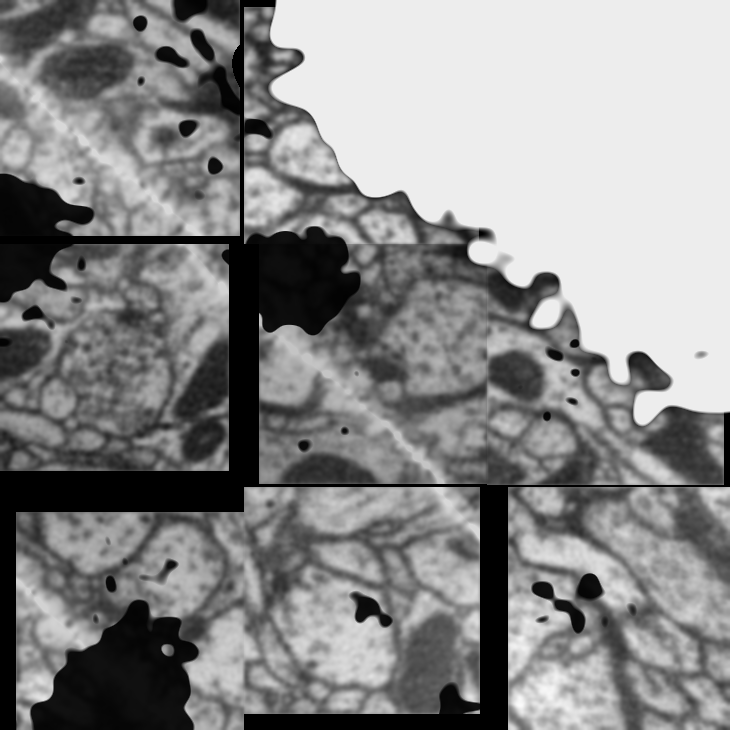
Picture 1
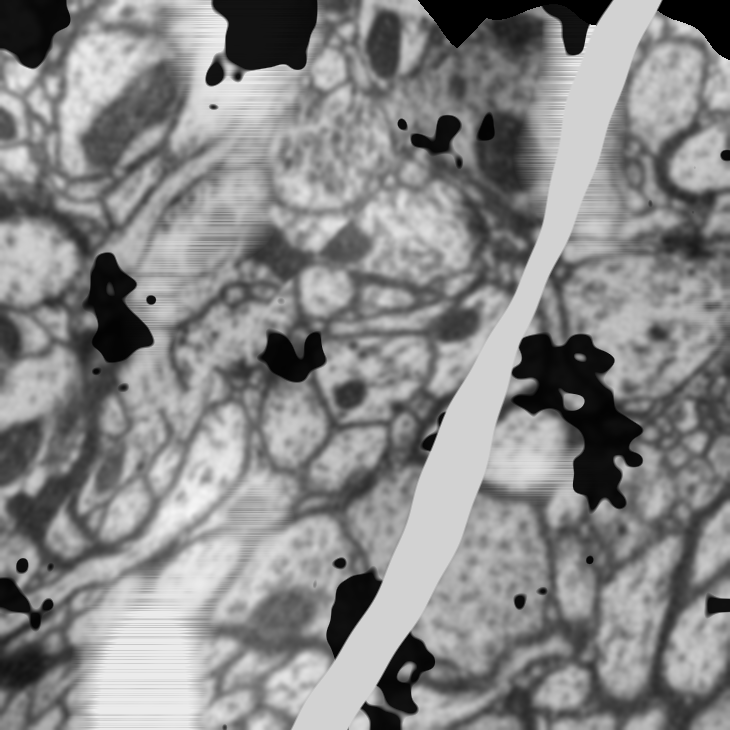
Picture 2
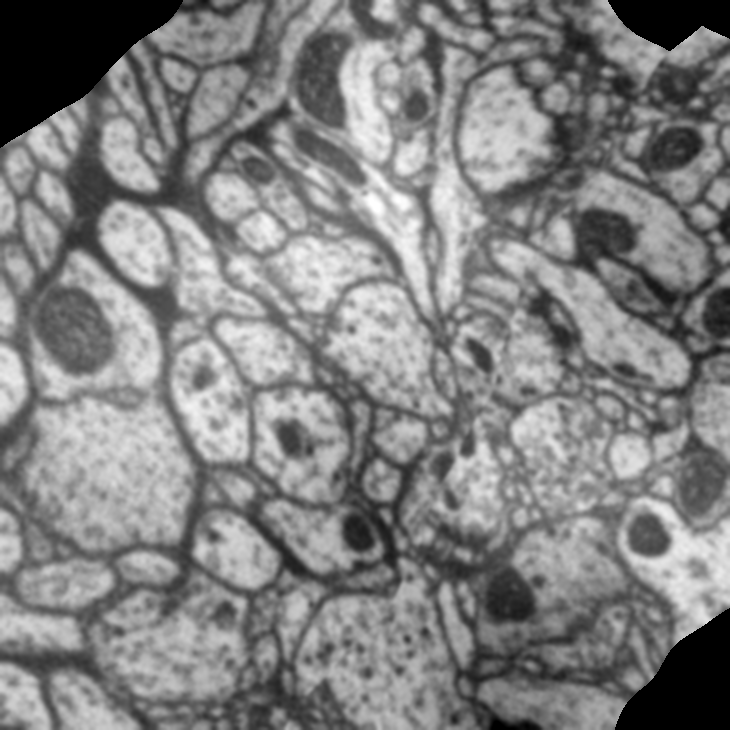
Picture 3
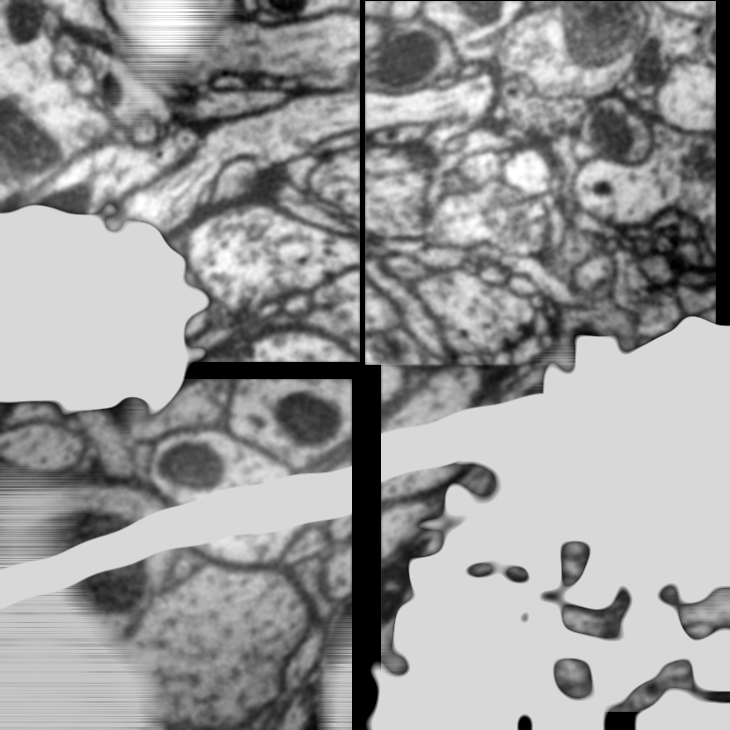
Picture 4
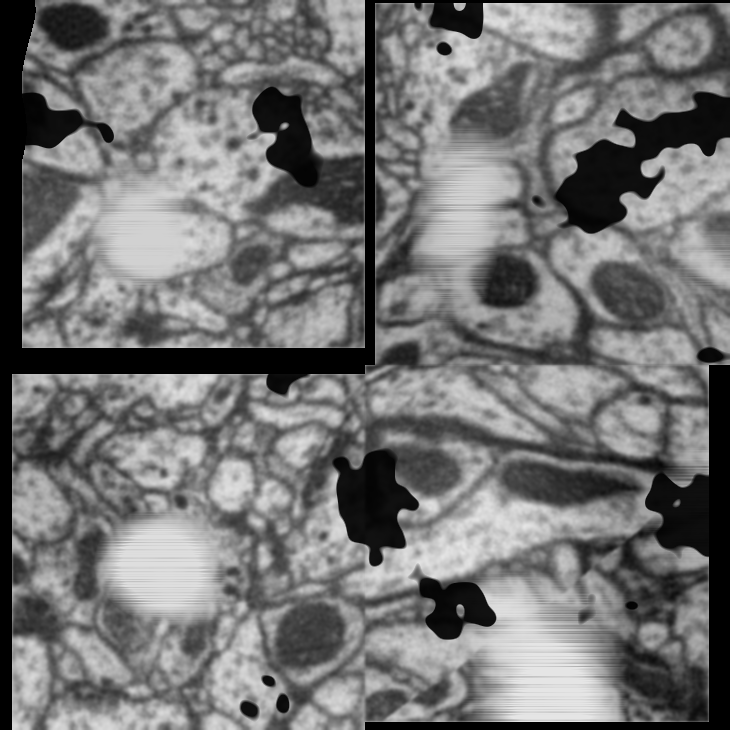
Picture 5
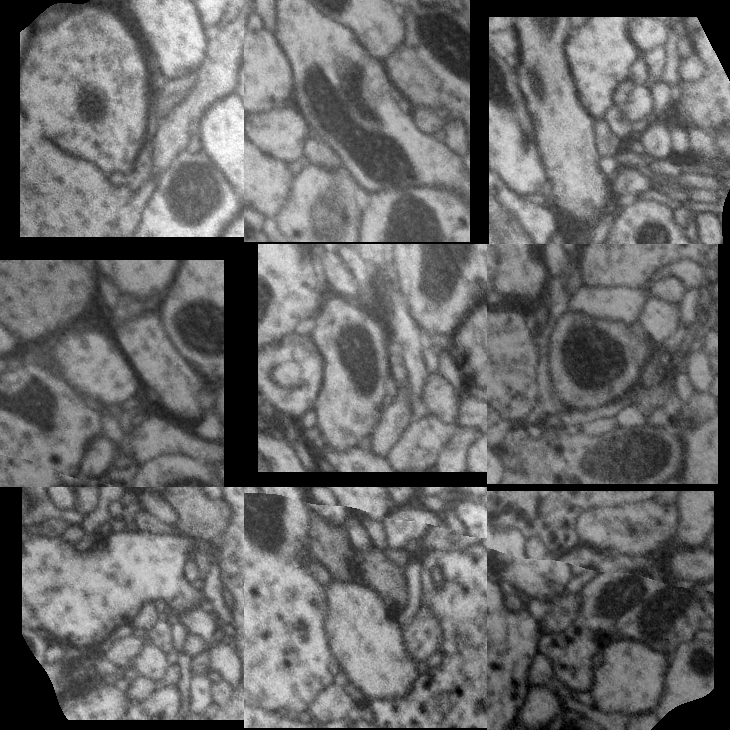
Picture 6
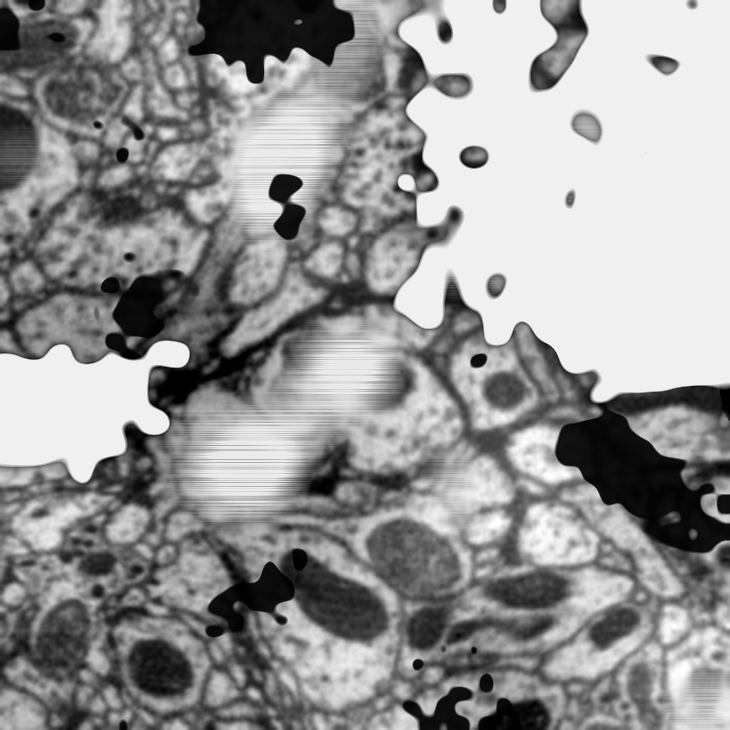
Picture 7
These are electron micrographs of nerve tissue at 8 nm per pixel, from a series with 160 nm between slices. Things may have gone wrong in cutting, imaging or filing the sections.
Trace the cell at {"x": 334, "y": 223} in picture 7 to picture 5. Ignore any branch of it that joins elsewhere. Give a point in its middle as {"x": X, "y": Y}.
{"x": 391, "y": 127}

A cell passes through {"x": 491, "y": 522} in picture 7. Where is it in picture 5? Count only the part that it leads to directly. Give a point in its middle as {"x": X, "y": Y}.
{"x": 633, "y": 432}

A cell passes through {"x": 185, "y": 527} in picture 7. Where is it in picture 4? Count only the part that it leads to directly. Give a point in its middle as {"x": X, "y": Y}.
{"x": 485, "y": 164}

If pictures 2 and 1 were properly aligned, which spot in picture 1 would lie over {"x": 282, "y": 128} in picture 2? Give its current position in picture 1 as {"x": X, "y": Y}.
{"x": 123, "y": 422}

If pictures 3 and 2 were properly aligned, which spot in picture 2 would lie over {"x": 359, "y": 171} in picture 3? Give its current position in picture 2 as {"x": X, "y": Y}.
{"x": 72, "y": 408}

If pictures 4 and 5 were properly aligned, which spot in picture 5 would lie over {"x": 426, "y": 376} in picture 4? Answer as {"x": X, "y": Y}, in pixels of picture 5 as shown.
{"x": 419, "y": 279}

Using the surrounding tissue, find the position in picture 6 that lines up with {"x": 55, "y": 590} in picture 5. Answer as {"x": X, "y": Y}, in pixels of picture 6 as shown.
{"x": 707, "y": 617}

